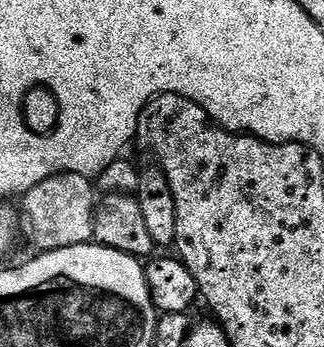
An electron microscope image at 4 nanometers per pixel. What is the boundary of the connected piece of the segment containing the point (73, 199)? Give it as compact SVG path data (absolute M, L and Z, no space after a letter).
M68 172L45 178L45 182L39 182L21 198L25 232L26 235L27 232L31 235L39 252L52 252L58 248L92 243L96 207L96 185L88 177Z

